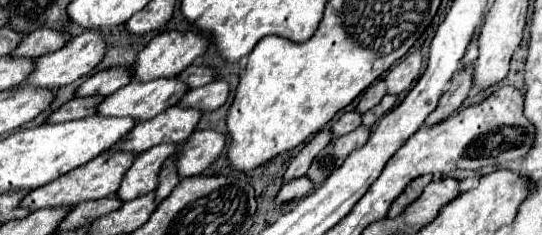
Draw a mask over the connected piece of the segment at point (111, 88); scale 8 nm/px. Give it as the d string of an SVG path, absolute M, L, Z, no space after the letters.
M118 67L118 69L100 71L100 73L94 73L92 77L88 77L76 89L76 97L90 97L90 95L104 95L106 97L128 83L130 83L130 71L128 69Z

